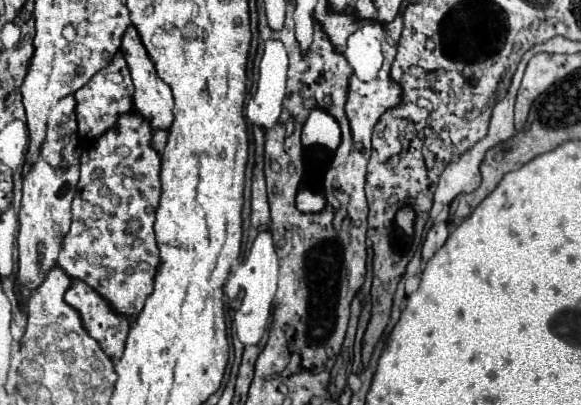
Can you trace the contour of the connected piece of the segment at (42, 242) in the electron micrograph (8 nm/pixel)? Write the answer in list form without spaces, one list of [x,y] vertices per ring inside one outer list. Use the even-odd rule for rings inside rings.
[[[73,95],[63,97],[57,105],[51,107],[47,137],[41,149],[31,155],[31,171],[23,179],[23,201],[19,209],[19,271],[17,279],[27,281],[29,287],[23,289],[23,299],[27,299],[29,291],[39,287],[45,279],[47,271],[57,263],[59,253],[59,237],[71,225],[71,199],[75,195],[77,179],[79,179],[79,135],[77,135],[77,101]],[[59,227],[59,235],[57,229]]]

